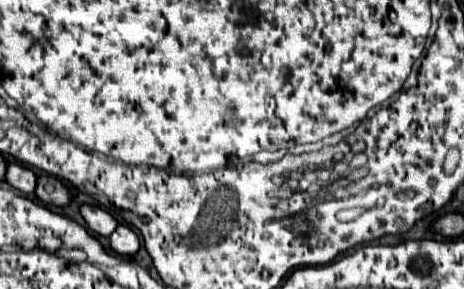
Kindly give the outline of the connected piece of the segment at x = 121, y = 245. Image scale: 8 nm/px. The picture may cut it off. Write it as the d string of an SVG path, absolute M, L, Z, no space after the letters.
M121 224L121 226L111 234L109 244L111 244L111 248L113 248L117 254L121 254L121 256L133 256L133 254L137 254L137 250L139 250L139 238L137 238L137 234L135 234L129 226L125 226L125 224Z

